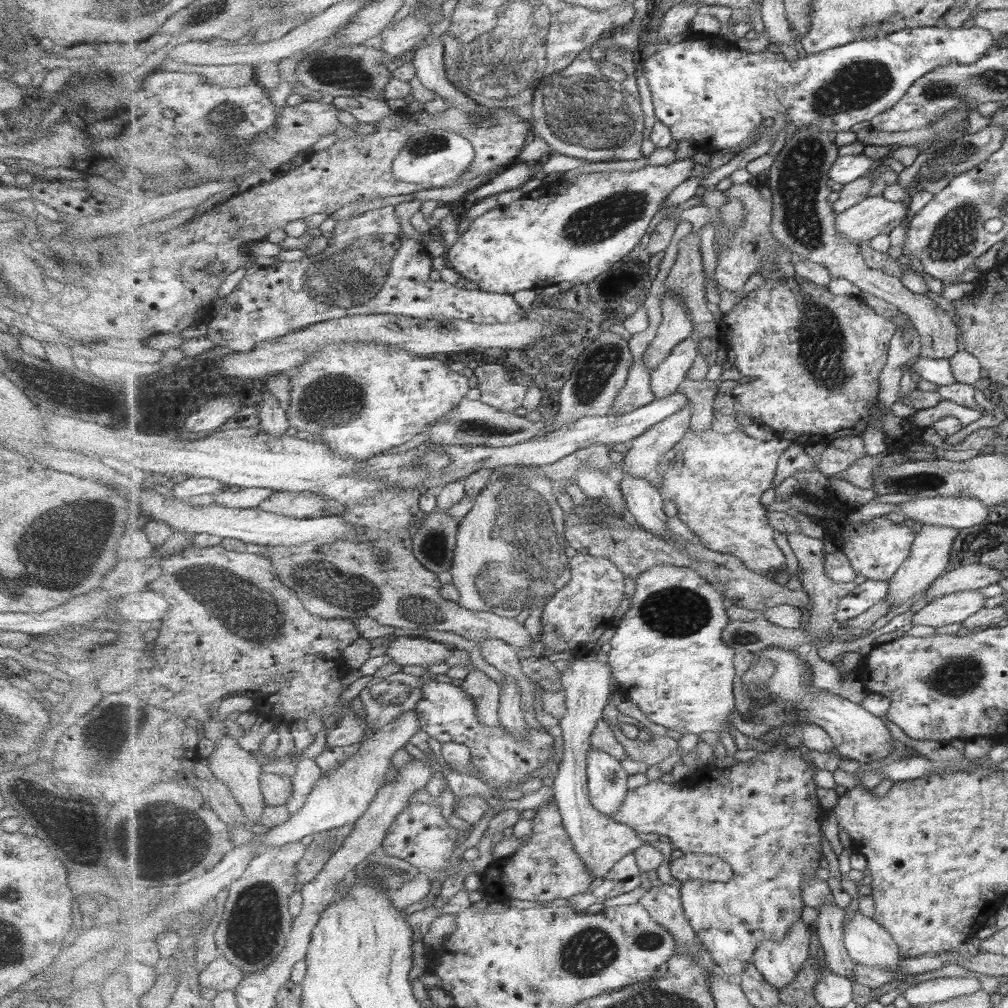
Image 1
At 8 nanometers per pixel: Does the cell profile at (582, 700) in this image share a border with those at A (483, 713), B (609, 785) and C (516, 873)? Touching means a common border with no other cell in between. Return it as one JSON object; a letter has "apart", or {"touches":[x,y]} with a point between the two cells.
{"A":"apart","B":{"touches":[588,787]},"C":{"touches":[572,842]}}

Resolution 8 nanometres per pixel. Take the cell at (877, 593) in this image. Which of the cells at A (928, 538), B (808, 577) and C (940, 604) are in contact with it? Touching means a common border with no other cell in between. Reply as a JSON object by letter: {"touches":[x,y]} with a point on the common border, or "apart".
{"A":{"touches":[888,590]},"B":{"touches":[840,602]},"C":"apart"}

